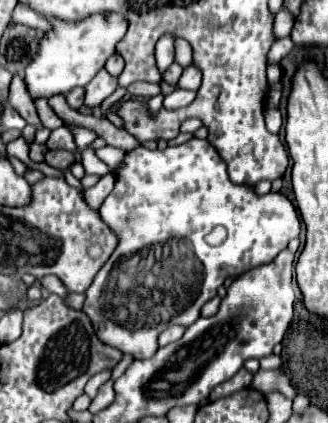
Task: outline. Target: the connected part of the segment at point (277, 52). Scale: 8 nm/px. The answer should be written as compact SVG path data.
M290 37L282 38L282 40L276 40L274 44L272 44L272 48L270 48L270 52L268 52L268 60L270 62L280 62L290 50L292 50L292 40Z

